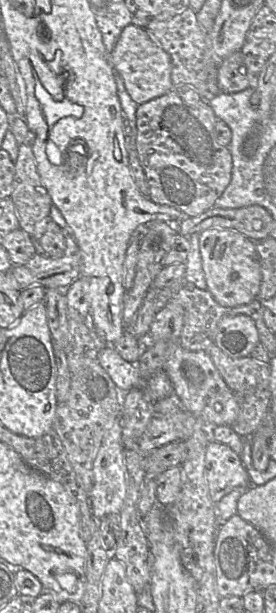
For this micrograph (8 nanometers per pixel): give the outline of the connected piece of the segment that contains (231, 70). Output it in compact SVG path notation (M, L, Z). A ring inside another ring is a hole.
M241 52L222 61L218 69L217 83L221 92L225 94L238 93L251 88Z

